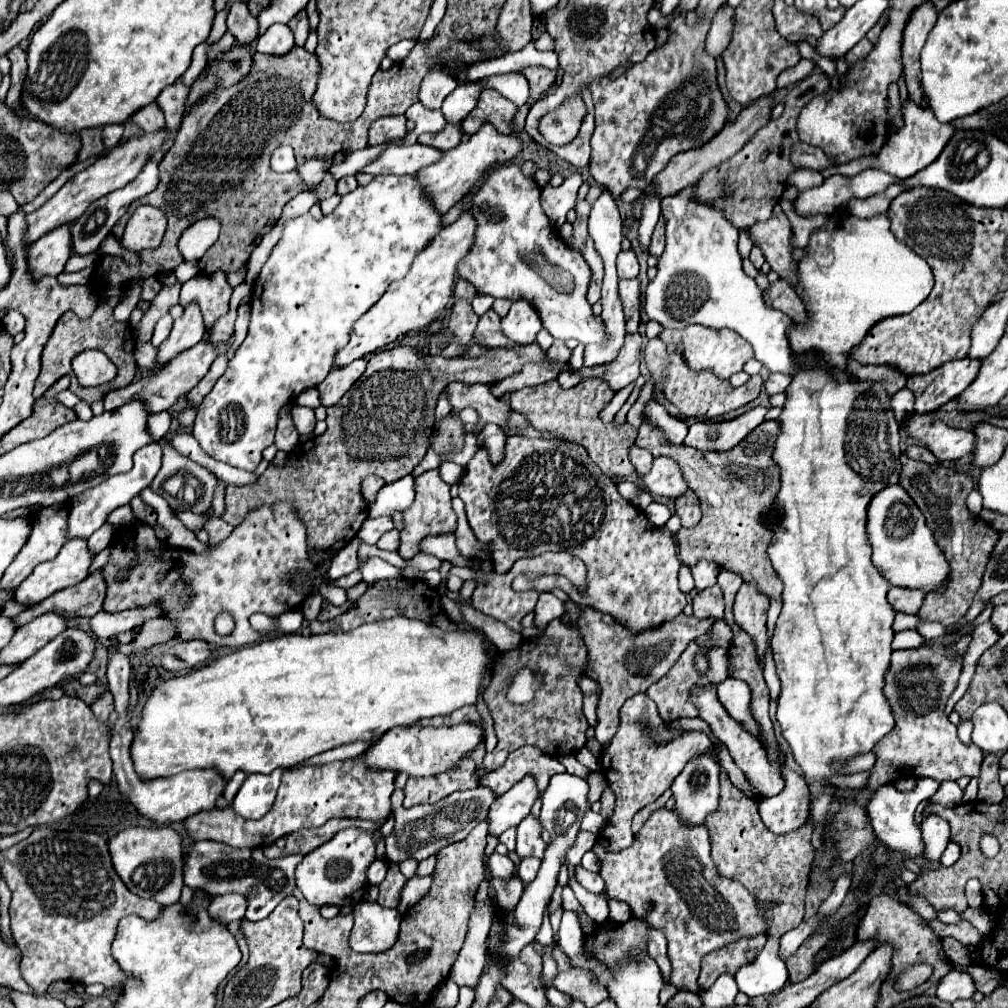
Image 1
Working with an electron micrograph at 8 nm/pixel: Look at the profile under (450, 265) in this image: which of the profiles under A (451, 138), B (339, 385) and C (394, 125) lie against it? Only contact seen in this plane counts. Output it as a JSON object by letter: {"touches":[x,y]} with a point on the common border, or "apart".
{"A":"apart","B":{"touches":[349,362]},"C":"apart"}

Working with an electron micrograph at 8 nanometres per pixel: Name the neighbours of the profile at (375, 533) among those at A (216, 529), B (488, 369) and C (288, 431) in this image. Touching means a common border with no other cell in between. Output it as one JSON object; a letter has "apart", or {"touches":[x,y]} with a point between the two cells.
{"A":"apart","B":{"touches":[360,526]},"C":"apart"}

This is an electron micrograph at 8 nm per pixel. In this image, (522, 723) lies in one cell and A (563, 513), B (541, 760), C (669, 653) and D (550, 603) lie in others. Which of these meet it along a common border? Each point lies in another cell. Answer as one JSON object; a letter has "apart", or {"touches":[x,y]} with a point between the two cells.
{"A":{"touches":[536,639]},"B":{"touches":[519,748]},"C":{"touches":[585,645]},"D":{"touches":[551,620]}}

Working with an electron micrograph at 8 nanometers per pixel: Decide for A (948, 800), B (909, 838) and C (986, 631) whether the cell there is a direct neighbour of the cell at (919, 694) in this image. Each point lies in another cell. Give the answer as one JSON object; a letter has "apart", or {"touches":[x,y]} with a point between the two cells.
{"A":{"touches":[948,779]},"B":{"touches":[928,776]},"C":{"touches":[958,677]}}

